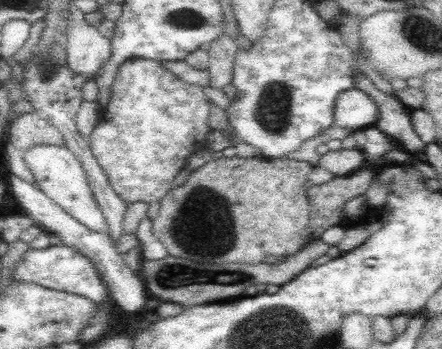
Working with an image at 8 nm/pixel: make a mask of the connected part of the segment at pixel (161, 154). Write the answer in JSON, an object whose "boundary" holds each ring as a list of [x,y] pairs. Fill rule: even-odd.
{"boundary":[[[133,58],[117,70],[111,88],[110,102],[102,107],[100,122],[94,127],[89,147],[104,170],[112,190],[126,203],[158,203],[175,186],[172,180],[186,168],[186,158],[204,149],[203,141],[212,133],[209,126],[209,100],[198,85],[190,85],[161,67],[158,61]]]}

